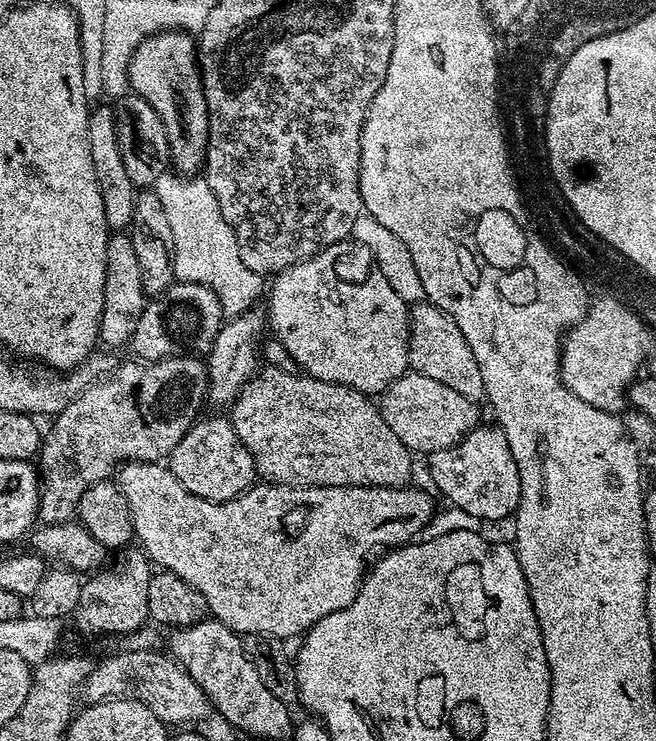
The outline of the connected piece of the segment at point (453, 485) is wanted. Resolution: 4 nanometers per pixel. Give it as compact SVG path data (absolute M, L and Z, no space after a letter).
M477 426L457 442L454 446L443 448L431 453L428 460L428 476L432 479L431 487L437 493L445 496L447 503L454 508L466 510L478 522L484 520L504 520L515 513L520 505L520 475L518 474L518 462L514 462L514 454L510 454L510 442L506 442L506 434L498 426L484 428Z

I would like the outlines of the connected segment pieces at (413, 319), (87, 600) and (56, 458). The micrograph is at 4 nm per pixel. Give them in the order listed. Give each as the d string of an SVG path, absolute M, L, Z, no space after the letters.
M421 302L413 305L409 311L408 365L426 378L441 382L458 394L471 400L481 401L484 396L482 374L474 361L474 354L461 330L454 325L453 319L433 304Z
M136 546L125 547L117 556L120 557L112 565L109 563L101 567L81 583L80 601L74 613L74 621L84 632L93 632L96 636L103 632L127 634L145 627L149 619L146 589L150 587L154 571L152 561Z
M181 354L178 356L167 356L165 360L150 360L147 362L141 362L139 359L132 358L129 364L124 364L119 368L120 365L111 374L105 375L103 378L97 380L96 383L89 386L78 398L74 398L74 402L70 406L66 406L66 410L59 412L51 421L52 429L49 432L47 429L43 433L42 447L38 453L38 468L42 473L38 516L44 524L64 524L71 521L77 515L82 494L86 494L86 490L90 490L90 486L109 479L119 469L121 464L129 460L137 460L143 464L154 464L171 456L174 446L178 446L178 442L182 442L184 435L192 429L192 425L196 423L198 417L201 415L200 407L206 404L208 394L208 366L199 355Z

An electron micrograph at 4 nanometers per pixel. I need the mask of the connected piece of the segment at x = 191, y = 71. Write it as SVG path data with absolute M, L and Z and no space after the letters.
M183 30L155 32L140 43L138 50L130 58L128 67L128 86L135 95L141 96L158 114L166 130L170 164L177 173L196 174L205 167L208 159L208 138L210 135L210 109L204 93L202 60L198 55L198 44L189 33Z

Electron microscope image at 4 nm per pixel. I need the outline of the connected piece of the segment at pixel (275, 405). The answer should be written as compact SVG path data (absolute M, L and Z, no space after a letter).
M264 366L236 395L230 411L234 430L242 446L250 450L250 458L254 458L256 474L261 481L288 484L292 488L398 488L405 487L411 481L413 455L387 425L379 405L367 392L359 392L345 384L322 382L307 374Z

